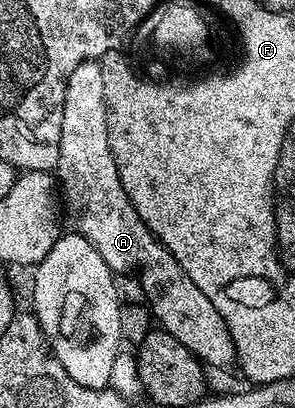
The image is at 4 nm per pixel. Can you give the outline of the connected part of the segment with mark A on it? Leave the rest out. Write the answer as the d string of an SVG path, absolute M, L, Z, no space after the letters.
M85 61L80 63L80 67L76 67L76 71L72 71L72 75L66 80L66 90L64 91L64 119L60 122L60 159L56 170L56 180L60 186L60 197L64 202L64 213L70 216L73 232L78 233L81 237L86 237L88 243L92 243L92 247L96 247L96 251L100 251L100 259L104 259L104 263L108 263L108 267L116 275L122 273L135 273L138 276L138 285L142 288L142 293L147 297L148 308L152 314L153 320L157 322L161 328L165 329L168 335L172 335L180 343L184 343L184 347L188 347L188 351L192 351L194 356L202 362L203 366L214 369L226 369L229 365L233 366L236 361L234 352L234 344L230 338L228 327L224 323L224 319L220 315L220 311L216 311L216 307L212 307L212 299L208 299L208 295L204 295L204 291L200 291L200 287L196 287L196 283L192 283L192 279L188 279L188 275L176 263L176 259L166 250L162 242L151 233L150 228L138 218L136 207L132 207L132 203L128 199L128 195L124 191L124 187L120 183L120 175L116 167L116 159L110 150L110 140L108 139L108 115L106 114L106 100L104 99L104 75L102 74L102 66L98 61Z

